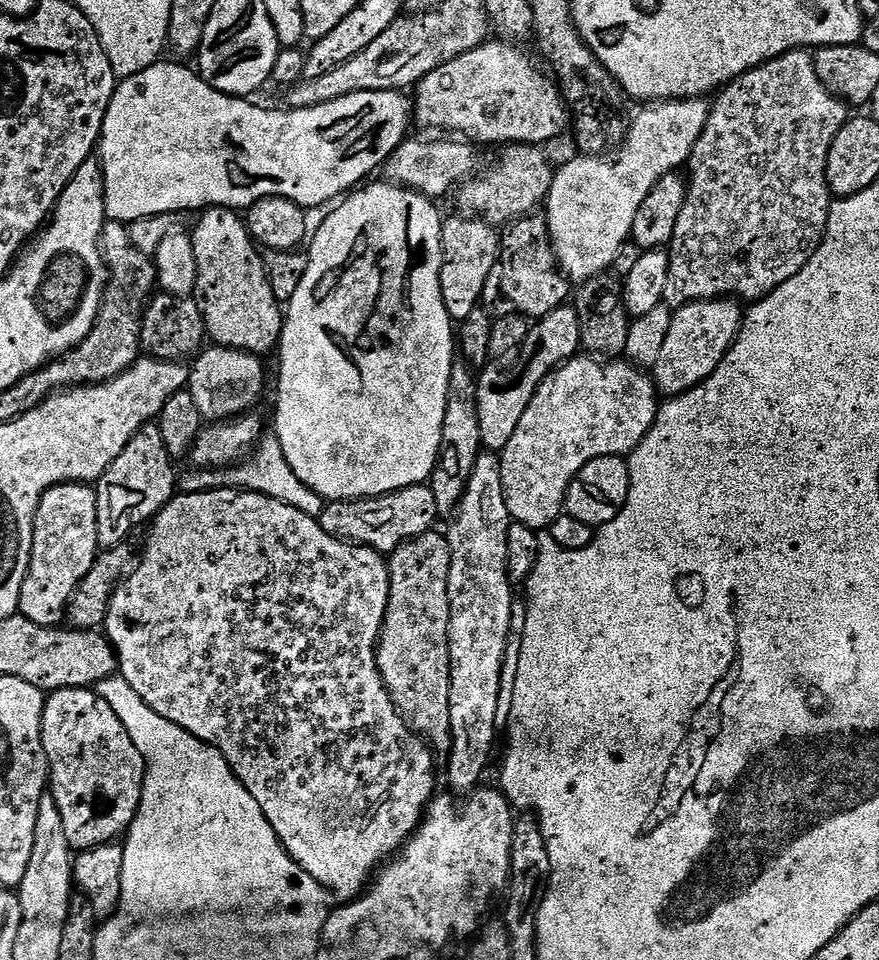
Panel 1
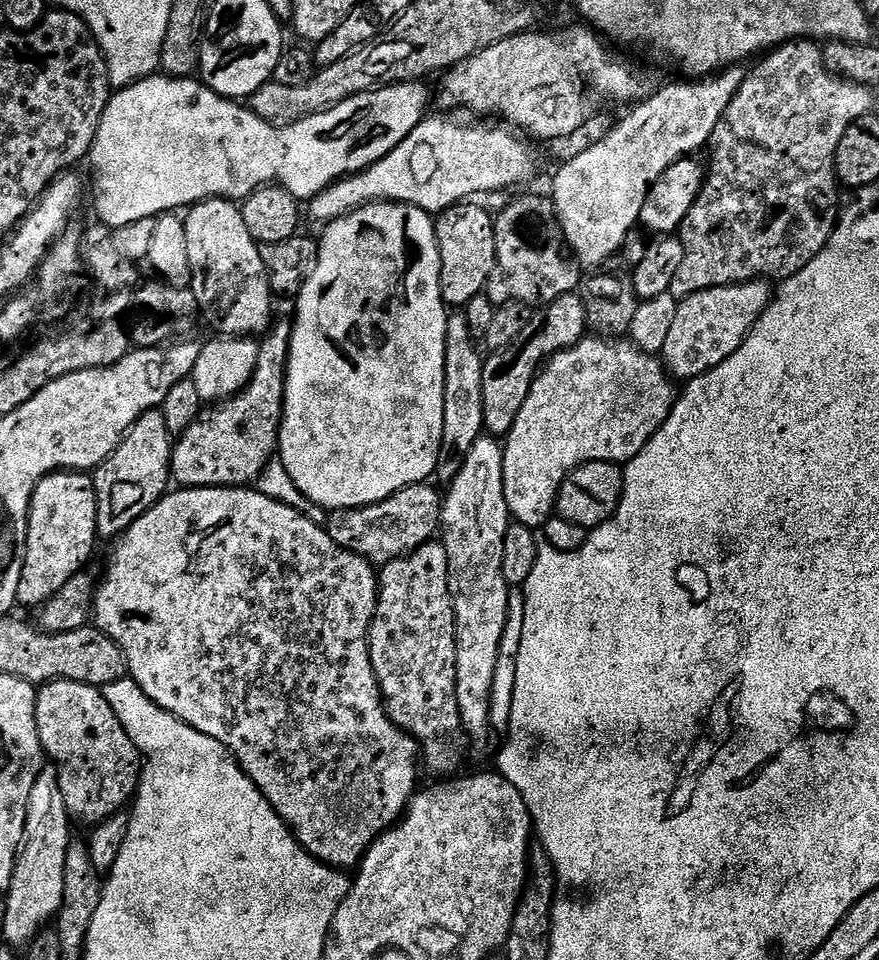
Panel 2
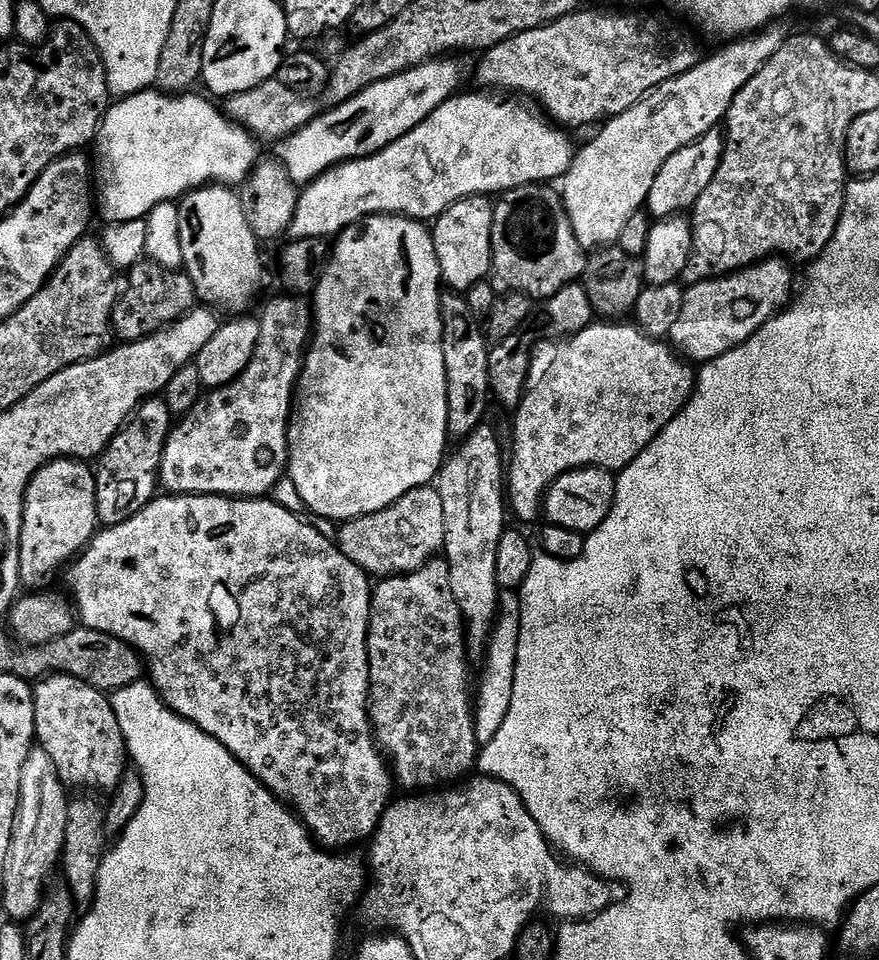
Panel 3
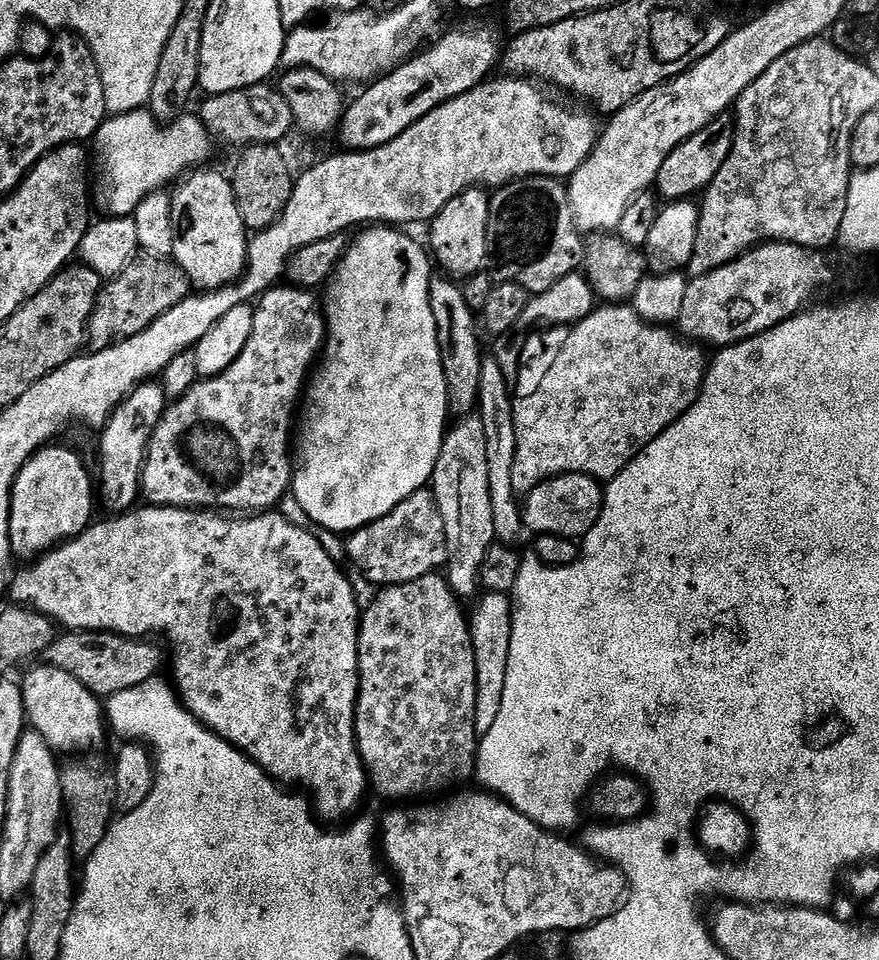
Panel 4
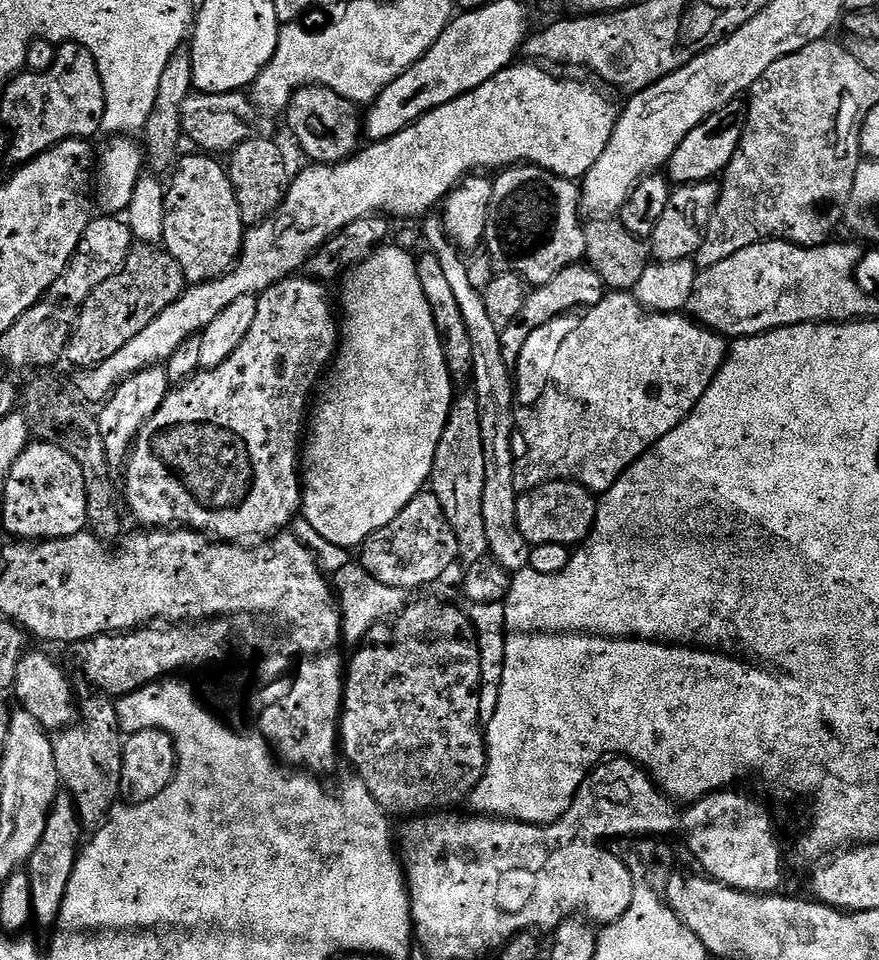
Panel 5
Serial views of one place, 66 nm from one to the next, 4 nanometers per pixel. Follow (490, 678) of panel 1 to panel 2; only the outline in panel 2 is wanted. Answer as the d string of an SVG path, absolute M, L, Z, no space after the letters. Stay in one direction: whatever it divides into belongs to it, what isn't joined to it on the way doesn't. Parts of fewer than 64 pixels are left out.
M482 438L464 455L462 470L442 496L442 543L450 562L450 598L456 619L458 710L465 737L484 744L492 732L491 687L507 620L510 585L502 574L502 542L510 523L504 493L504 449L495 439Z

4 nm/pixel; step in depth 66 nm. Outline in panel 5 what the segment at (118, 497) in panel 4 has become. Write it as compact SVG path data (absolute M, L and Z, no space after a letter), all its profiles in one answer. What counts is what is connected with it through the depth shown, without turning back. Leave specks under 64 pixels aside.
M153 366L143 368L133 376L128 376L119 386L113 388L111 396L103 401L99 409L98 417L102 434L105 436L106 454L109 455L109 466L114 470L120 470L127 465L128 453L132 450L132 444L136 436L142 430L144 423L158 410L170 391L170 381L167 367Z

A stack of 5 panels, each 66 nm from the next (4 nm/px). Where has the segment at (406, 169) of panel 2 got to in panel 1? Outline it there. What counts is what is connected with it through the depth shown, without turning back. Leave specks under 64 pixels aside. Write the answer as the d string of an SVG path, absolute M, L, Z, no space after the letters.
M444 138L448 140L412 139L405 139L404 143L389 158L387 164L383 165L382 172L388 175L385 177L393 184L415 188L423 196L437 198L436 196L446 195L452 187L455 189L463 185L477 171L475 170L476 152L472 149L475 147L471 143L459 144L456 141L459 139L456 138Z

